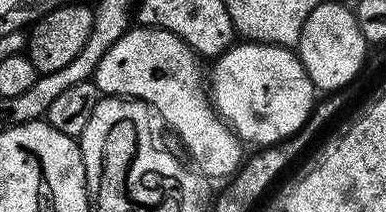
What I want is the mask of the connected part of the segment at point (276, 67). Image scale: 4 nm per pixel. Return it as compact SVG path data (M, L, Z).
M237 42L222 56L216 57L212 64L211 99L213 106L217 109L218 116L232 128L237 139L246 145L278 144L280 140L294 136L305 125L307 118L313 112L315 89L296 51L281 48L277 44Z

